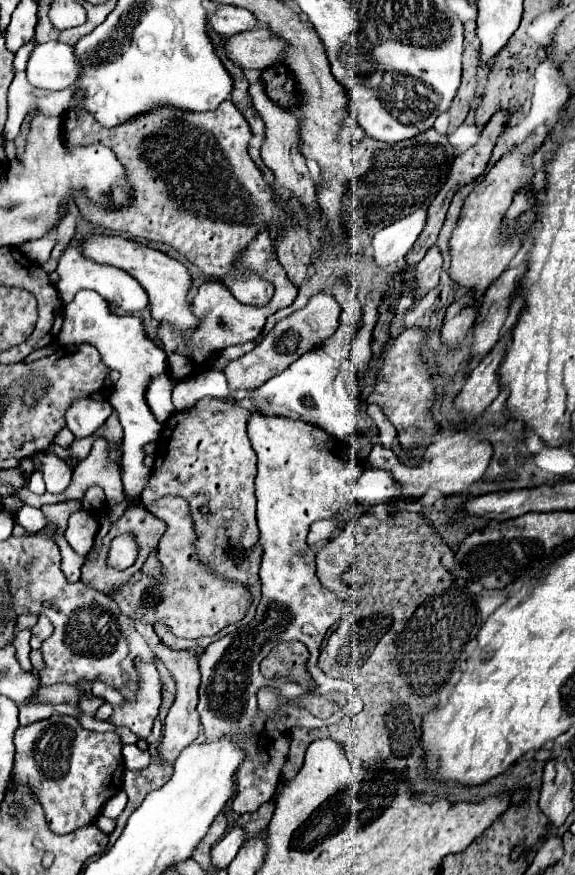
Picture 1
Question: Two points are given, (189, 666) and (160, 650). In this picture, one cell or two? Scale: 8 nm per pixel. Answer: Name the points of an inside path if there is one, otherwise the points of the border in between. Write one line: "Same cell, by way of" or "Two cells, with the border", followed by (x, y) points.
Same cell, by way of (175, 657)

